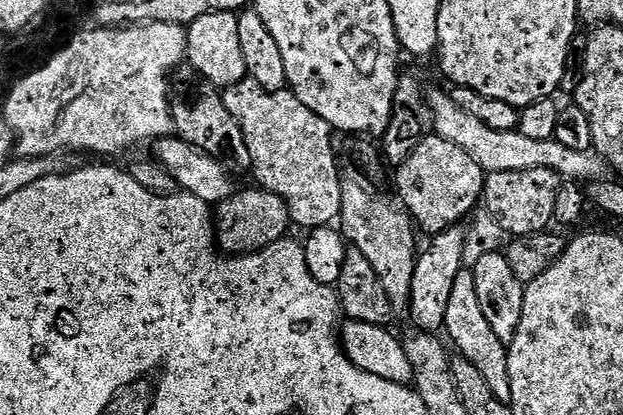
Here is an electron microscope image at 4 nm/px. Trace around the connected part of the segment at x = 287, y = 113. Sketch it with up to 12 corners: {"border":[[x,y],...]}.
{"border":[[224,87],[256,185],[308,232],[340,219],[333,127],[289,88]]}

